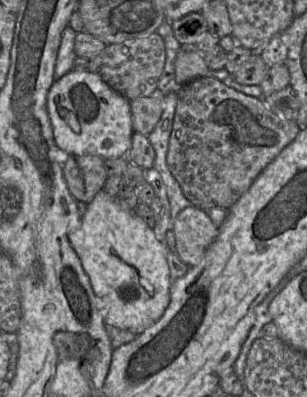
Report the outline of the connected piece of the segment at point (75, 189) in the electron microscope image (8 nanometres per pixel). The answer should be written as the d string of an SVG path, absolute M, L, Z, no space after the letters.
M63 154L63 176L74 199L85 204L90 203L95 195L103 190L108 178L105 172L104 159L93 155L76 157L70 154Z

